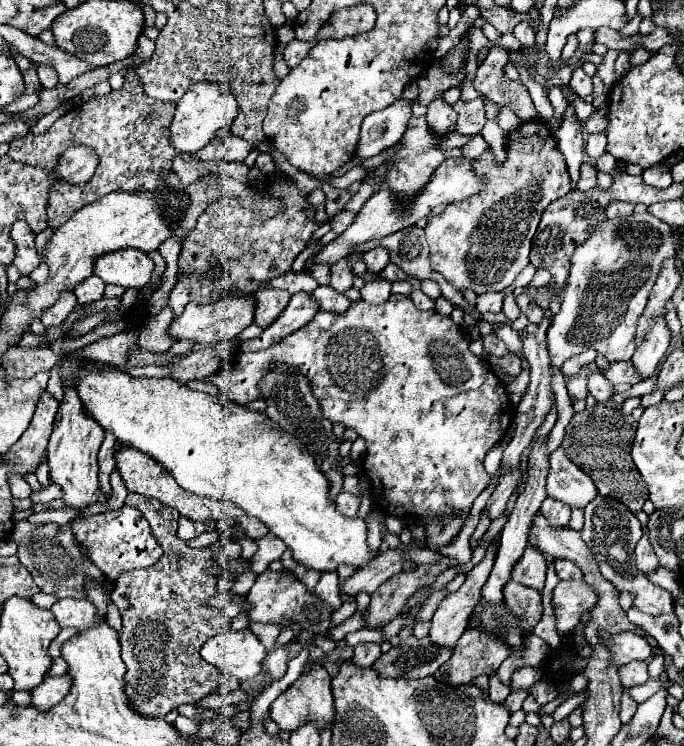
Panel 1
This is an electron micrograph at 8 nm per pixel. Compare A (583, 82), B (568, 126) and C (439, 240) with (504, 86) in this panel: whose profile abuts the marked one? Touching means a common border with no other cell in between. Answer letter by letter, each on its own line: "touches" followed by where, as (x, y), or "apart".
A: apart
B: apart
C: touches (530, 118)

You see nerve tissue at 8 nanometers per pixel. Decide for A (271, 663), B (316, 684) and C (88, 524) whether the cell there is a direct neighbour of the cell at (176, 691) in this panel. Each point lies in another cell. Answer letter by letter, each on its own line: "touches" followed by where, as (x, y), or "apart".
A: apart
B: apart
C: touches (154, 538)

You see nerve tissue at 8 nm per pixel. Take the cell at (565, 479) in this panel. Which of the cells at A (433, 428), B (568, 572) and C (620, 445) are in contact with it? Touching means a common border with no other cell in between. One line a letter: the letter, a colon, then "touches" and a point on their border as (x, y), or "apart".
A: apart
B: apart
C: touches (580, 468)

